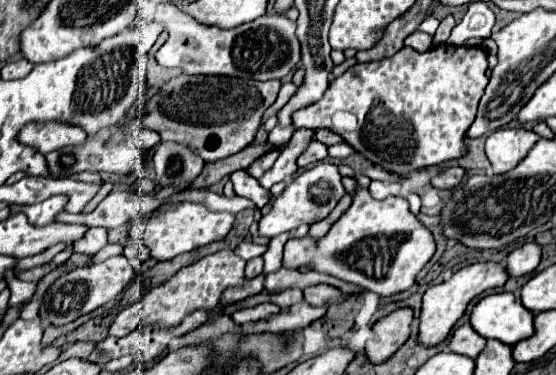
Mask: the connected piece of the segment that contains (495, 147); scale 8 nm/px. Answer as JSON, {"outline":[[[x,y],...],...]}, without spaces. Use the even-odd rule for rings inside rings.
{"outline":[[[525,128],[495,130],[485,142],[485,154],[493,166],[493,172],[503,174],[515,168],[537,140],[539,136],[533,130]]]}

